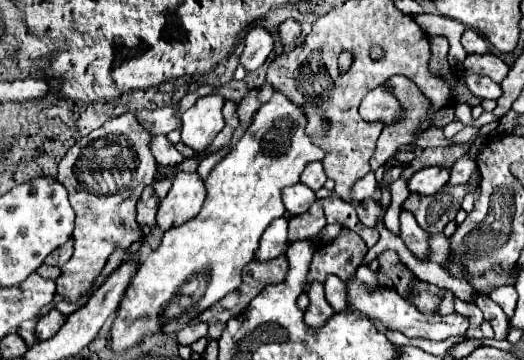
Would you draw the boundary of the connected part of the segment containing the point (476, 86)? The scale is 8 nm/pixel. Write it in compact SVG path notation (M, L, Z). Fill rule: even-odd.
M470 75L468 79L468 89L476 95L476 97L482 97L482 99L498 99L502 95L502 89L498 83L494 83L492 79L488 77L482 77L482 75Z

